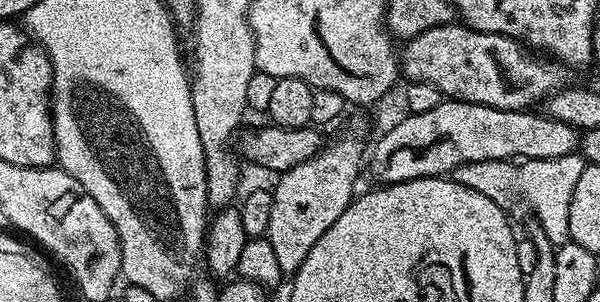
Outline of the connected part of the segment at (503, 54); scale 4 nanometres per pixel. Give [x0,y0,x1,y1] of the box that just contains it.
[399,24,569,110]

